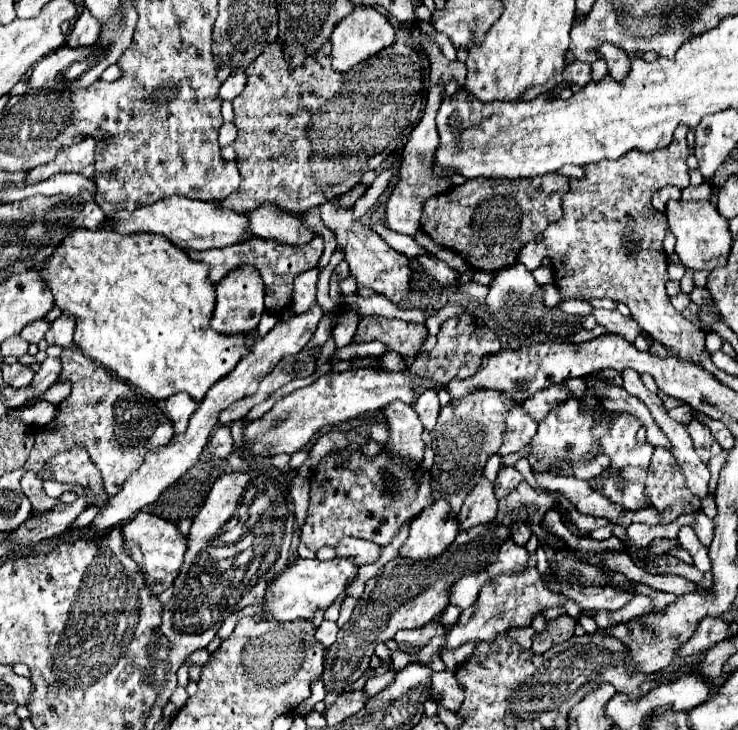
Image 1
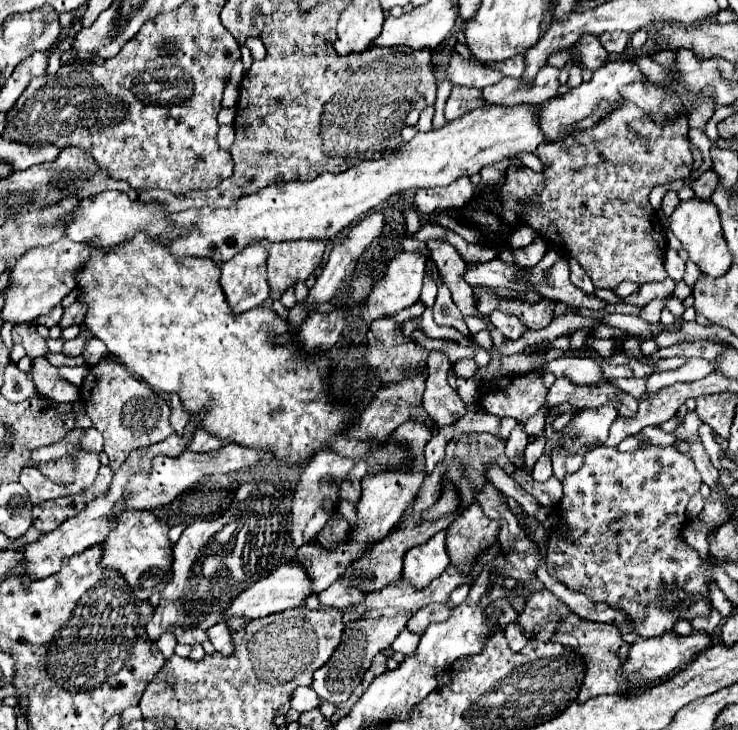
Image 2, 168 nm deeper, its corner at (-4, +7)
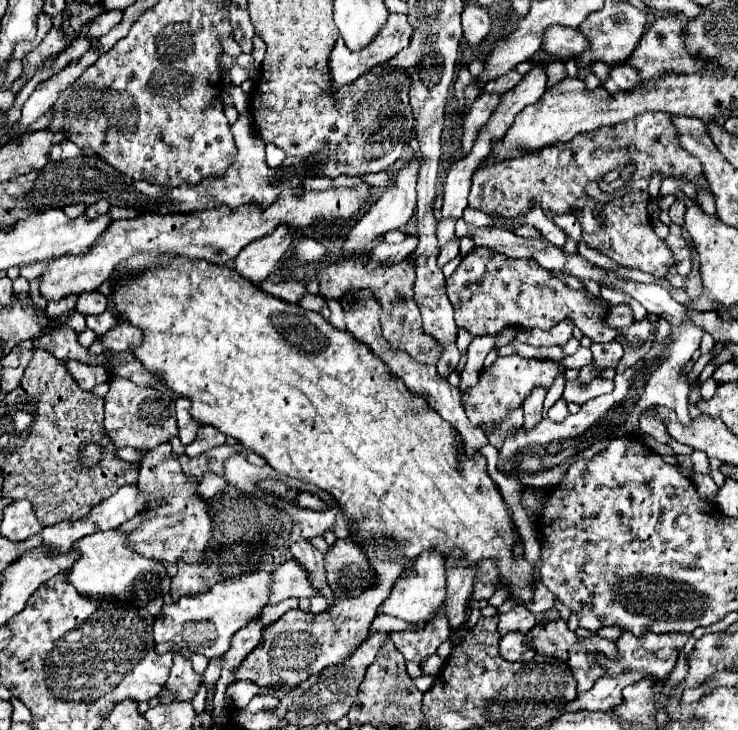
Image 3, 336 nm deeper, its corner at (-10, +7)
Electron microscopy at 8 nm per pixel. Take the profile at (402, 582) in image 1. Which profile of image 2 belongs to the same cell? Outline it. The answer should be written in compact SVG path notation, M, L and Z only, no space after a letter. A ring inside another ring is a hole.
M398 613L394 617L378 617L378 619L360 619L360 621L352 621L344 627L344 635L340 645L336 647L336 651L332 653L330 661L320 667L314 673L314 683L312 689L316 689L316 693L320 695L322 701L330 701L334 705L344 703L350 693L354 691L354 687L362 681L362 675L368 671L372 657L378 655L382 649L386 649L388 645L392 645L392 641L400 635L400 631L406 627L406 621L412 617L414 613Z

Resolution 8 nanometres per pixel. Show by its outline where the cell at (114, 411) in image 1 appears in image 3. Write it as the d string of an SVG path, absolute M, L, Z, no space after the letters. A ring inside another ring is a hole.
M112 377L110 391L106 393L106 417L104 427L108 437L114 441L116 447L134 447L140 451L150 451L160 443L166 443L170 437L178 435L176 425L176 411L174 401L176 393L168 387L162 389L142 389L140 385L132 383L130 379Z

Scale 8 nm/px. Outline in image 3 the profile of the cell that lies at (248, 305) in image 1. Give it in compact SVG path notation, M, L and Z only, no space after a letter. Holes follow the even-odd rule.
M278 225L268 237L256 239L246 245L236 257L236 271L250 279L254 285L260 285L278 269L292 245L292 231L286 225Z

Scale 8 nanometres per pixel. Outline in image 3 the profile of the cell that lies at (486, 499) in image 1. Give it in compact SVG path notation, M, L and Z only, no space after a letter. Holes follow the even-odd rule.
M474 565L470 569L446 569L448 593L446 593L444 607L446 607L446 617L450 621L450 629L460 629L466 619L466 609L468 609L474 577L476 577Z

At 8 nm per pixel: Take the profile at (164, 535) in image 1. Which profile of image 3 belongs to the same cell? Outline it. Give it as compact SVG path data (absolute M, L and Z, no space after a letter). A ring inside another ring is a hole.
M116 529L106 533L94 533L90 537L82 537L72 545L74 551L80 553L74 567L68 571L68 583L76 587L76 591L90 599L118 599L132 607L148 609L152 617L156 617L162 611L164 595L170 591L170 577L166 575L166 569L158 561L150 561L134 549L124 545L126 533L120 533Z

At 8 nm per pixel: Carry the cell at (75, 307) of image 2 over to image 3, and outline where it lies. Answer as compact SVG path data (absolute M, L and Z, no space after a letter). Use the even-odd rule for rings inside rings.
M90 291L90 293L82 293L78 295L76 301L76 309L82 315L94 315L94 313L102 313L108 307L108 297L102 295L100 291Z

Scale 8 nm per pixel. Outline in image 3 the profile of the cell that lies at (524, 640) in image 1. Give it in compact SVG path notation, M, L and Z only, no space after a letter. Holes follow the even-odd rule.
M506 633L500 639L500 657L506 661L530 661L534 659L534 649L524 643L524 633Z

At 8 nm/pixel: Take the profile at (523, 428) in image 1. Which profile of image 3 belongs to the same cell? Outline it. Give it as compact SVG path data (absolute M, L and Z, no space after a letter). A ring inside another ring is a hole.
M520 355L498 357L488 369L484 369L480 373L478 383L462 393L462 405L466 409L466 415L470 417L470 421L474 425L500 421L508 415L510 409L516 409L522 405L522 401L526 399L526 393L530 393L530 389L534 389L534 385L550 387L560 371L564 371L564 367L554 361L526 359Z

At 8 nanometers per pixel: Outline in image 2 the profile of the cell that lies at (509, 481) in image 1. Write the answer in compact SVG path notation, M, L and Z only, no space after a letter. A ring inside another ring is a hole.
M518 423L516 429L510 433L510 437L506 439L506 455L518 467L524 467L524 449L526 449L526 445L528 445L528 435L522 431L522 425Z

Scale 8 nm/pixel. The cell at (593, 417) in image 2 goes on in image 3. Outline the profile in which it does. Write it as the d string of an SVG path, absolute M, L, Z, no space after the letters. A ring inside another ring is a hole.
M682 321L672 327L670 339L652 345L652 349L632 367L614 377L614 391L596 399L590 399L580 407L576 415L568 415L564 421L556 423L542 419L530 431L524 427L510 427L504 445L500 447L498 471L506 477L516 479L524 487L552 489L562 479L562 473L578 459L592 459L596 453L606 449L612 439L634 437L640 433L638 419L640 411L650 405L666 405L676 411L684 425L690 423L688 415L688 393L690 383L682 367L696 355L704 327L690 321Z

